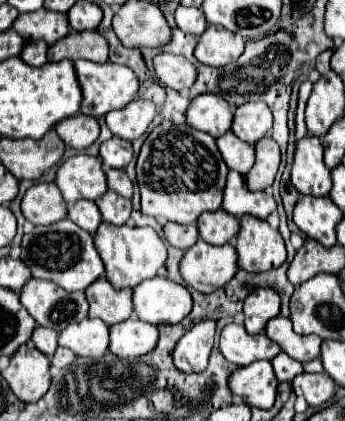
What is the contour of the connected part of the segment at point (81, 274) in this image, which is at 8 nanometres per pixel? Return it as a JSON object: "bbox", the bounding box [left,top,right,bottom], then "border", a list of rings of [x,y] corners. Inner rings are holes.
{"bbox":[22,219,104,291],"border":[[[62,219],[48,227],[36,227],[22,239],[22,261],[30,267],[32,277],[48,279],[66,291],[84,291],[104,275],[102,259],[94,247],[92,235],[80,229],[70,219]]]}

